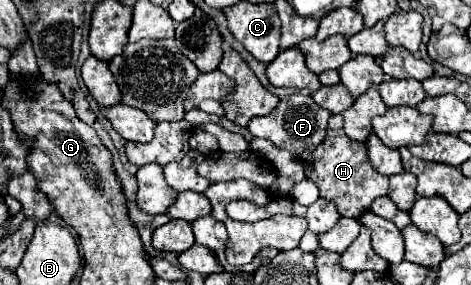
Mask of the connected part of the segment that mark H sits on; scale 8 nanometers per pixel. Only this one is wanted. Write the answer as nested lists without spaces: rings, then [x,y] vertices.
[[[341,115],[329,117],[325,139],[317,145],[313,155],[305,161],[305,177],[319,187],[321,197],[335,203],[339,215],[343,217],[359,217],[363,209],[367,209],[377,197],[383,197],[389,191],[389,177],[377,173],[371,167],[365,143],[351,141],[343,133]]]

